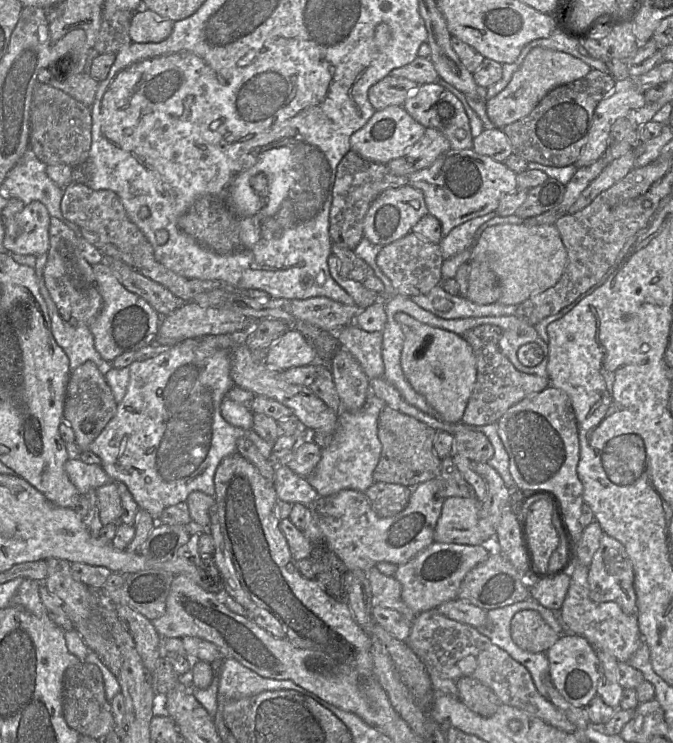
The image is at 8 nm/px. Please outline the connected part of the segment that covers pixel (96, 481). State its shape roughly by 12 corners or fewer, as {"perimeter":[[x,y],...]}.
{"perimeter":[[68,459],[65,471],[81,496],[112,482],[101,465]]}

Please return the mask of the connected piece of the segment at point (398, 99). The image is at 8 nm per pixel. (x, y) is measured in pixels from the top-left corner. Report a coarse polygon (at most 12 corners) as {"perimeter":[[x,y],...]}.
{"perimeter":[[388,75],[369,88],[376,111],[403,106],[418,86]]}

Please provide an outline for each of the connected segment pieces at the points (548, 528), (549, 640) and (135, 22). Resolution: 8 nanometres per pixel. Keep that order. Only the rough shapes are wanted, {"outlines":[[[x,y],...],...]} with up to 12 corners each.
{"outlines":[[[536,500],[526,529],[535,568],[545,575],[558,552],[551,505]],[[533,609],[513,616],[519,648],[546,653],[560,637]],[[140,7],[131,18],[132,42],[159,43],[174,21]]]}

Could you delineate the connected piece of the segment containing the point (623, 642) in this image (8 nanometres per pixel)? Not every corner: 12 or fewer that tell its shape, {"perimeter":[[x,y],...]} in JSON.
{"perimeter":[[575,561],[558,612],[566,633],[627,662],[644,642],[636,615],[594,602]]}

